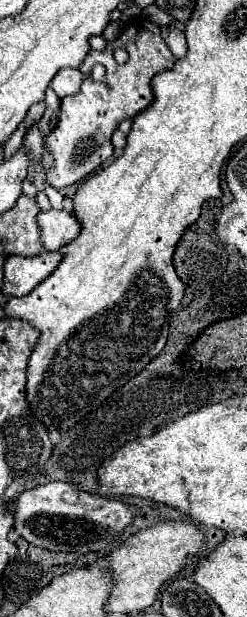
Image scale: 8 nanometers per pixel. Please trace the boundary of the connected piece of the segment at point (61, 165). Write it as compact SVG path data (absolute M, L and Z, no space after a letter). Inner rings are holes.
M141 21L135 25L127 25L125 31L111 43L107 43L105 51L89 51L85 61L81 63L83 85L81 91L73 97L61 99L61 115L57 127L47 137L47 149L55 157L55 167L47 173L47 183L55 189L69 187L95 169L99 169L113 155L111 133L123 119L133 119L137 113L147 109L153 103L153 87L151 79L155 73L171 69L175 63L173 53L163 41L159 25L151 21ZM115 49L125 49L129 53L129 61L125 65L117 65L113 59ZM93 65L105 65L105 81L97 83L91 79Z

